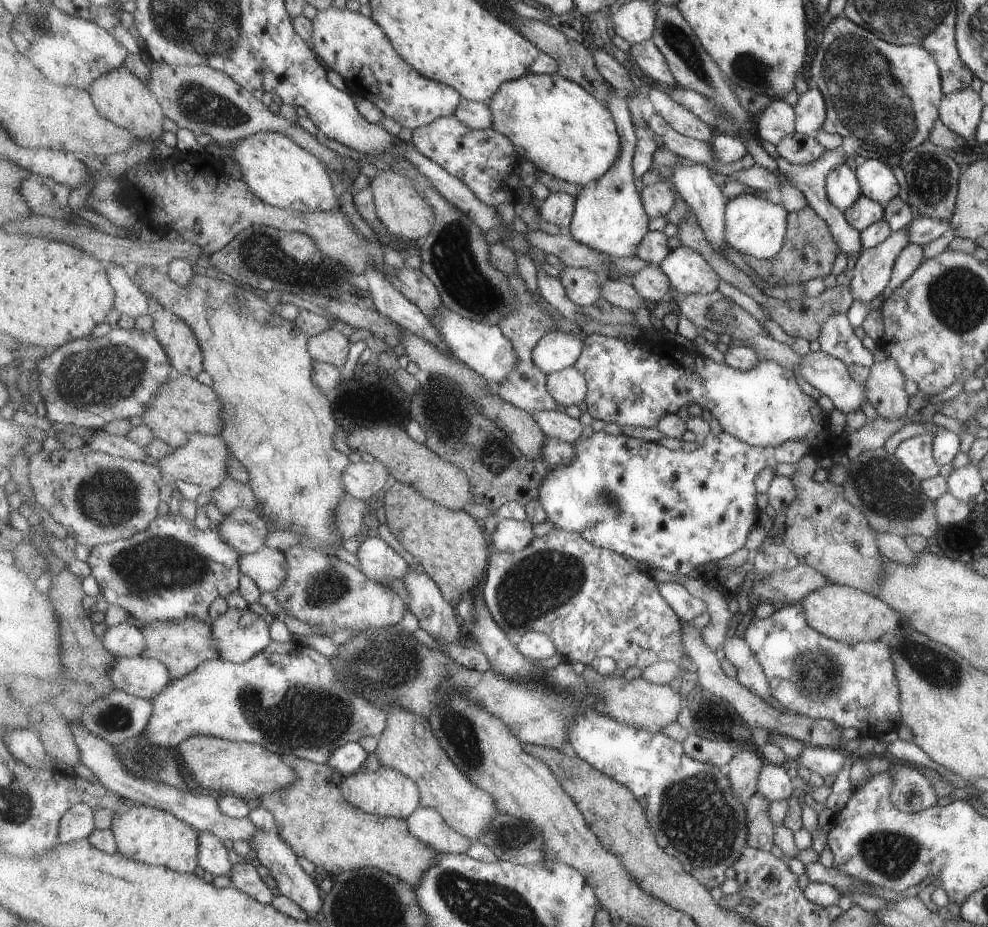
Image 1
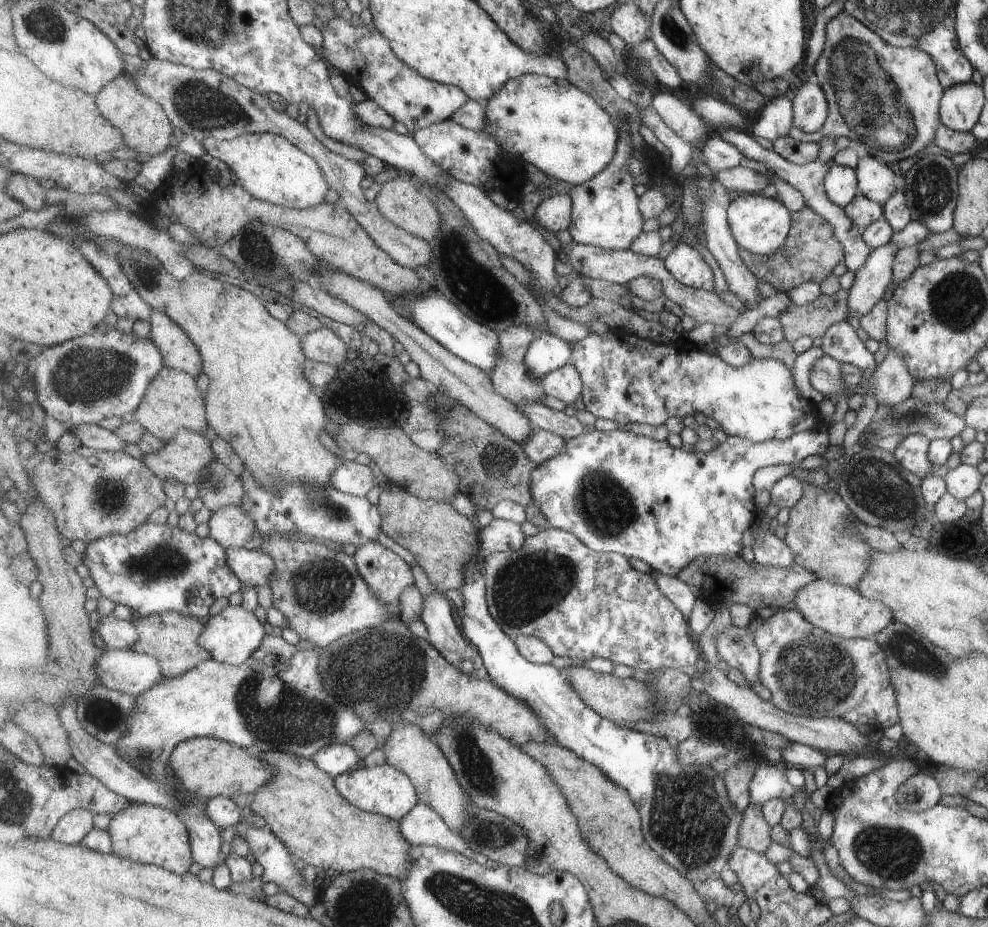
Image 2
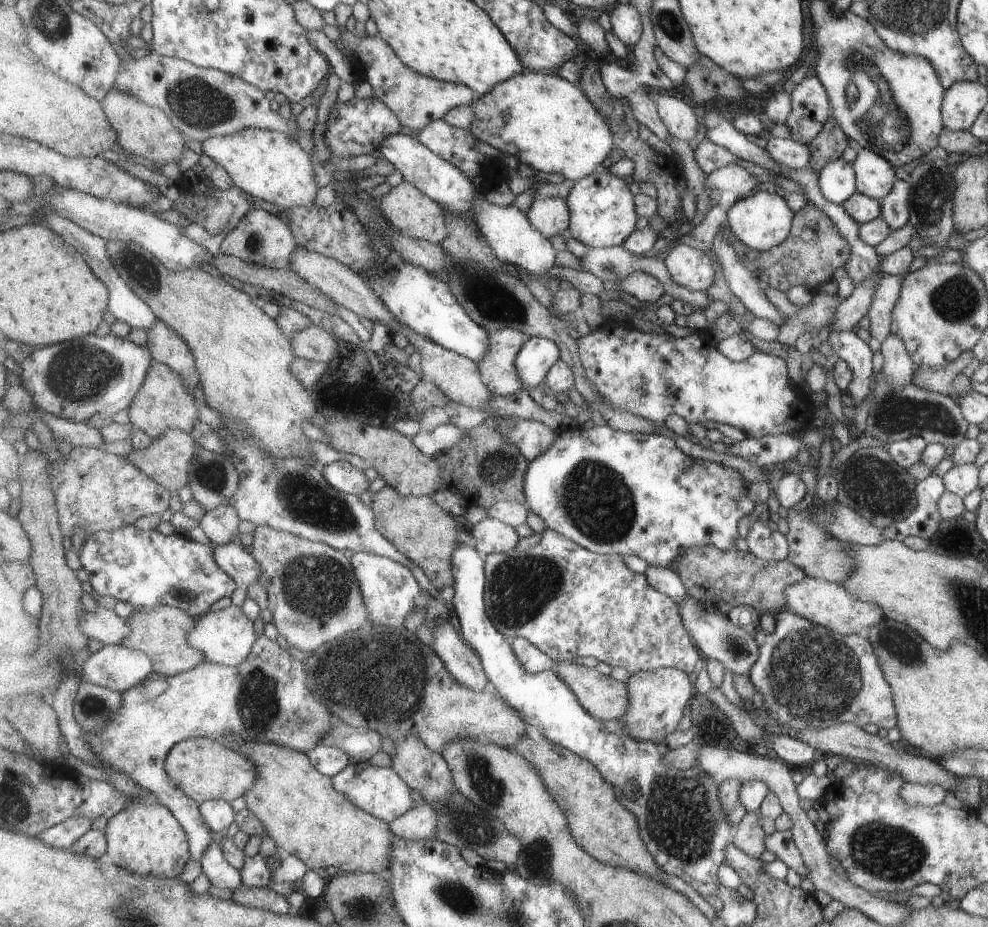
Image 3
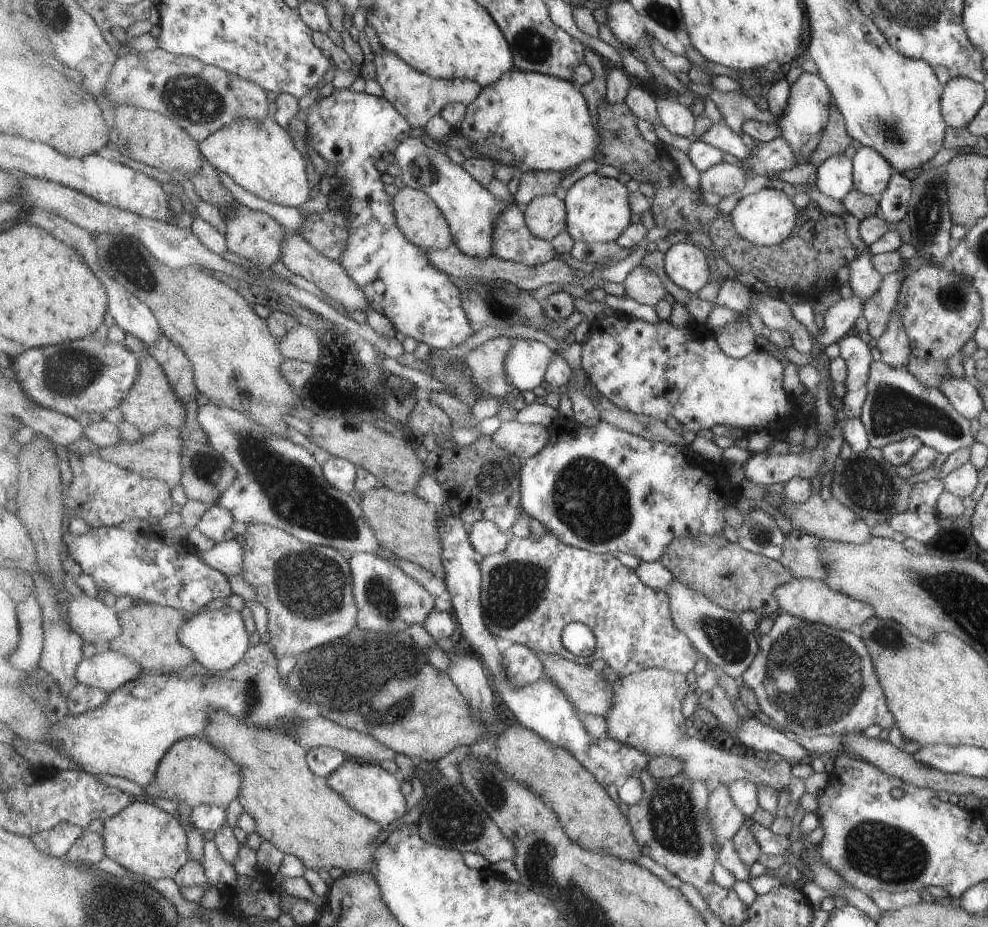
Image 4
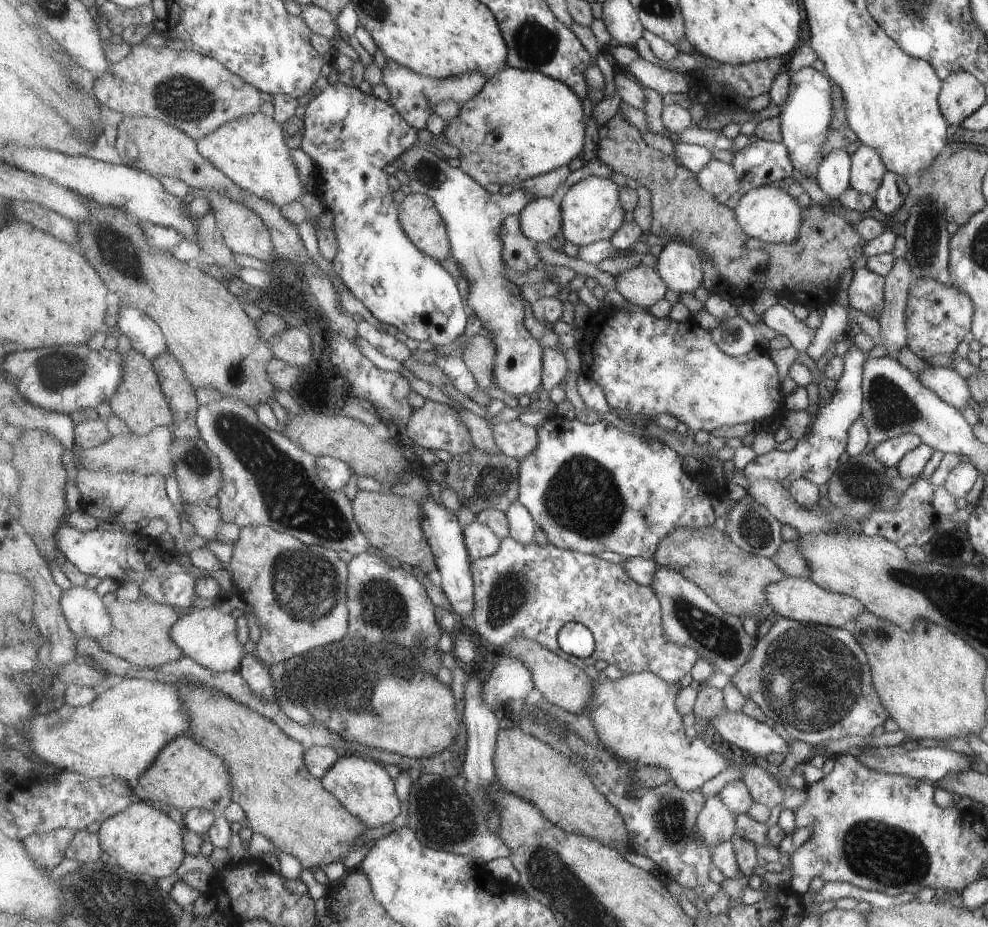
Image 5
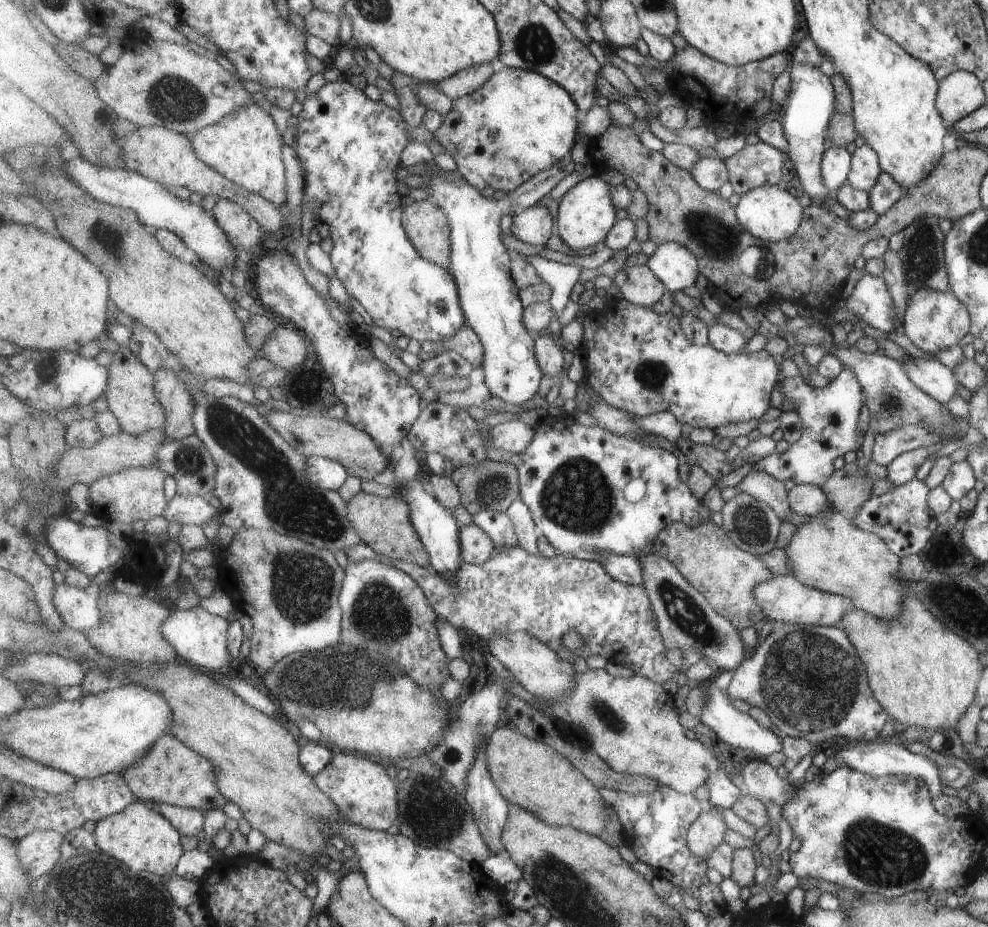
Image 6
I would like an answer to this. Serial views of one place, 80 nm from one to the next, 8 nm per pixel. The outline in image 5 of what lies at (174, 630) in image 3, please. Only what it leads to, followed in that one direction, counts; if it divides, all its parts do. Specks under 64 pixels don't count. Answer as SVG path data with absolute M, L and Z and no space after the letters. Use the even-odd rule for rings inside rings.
M141 594L134 601L121 601L115 598L107 608L114 625L109 634L97 640L103 650L142 667L161 666L185 656L171 636L173 624L183 613L181 610L158 603L145 594Z

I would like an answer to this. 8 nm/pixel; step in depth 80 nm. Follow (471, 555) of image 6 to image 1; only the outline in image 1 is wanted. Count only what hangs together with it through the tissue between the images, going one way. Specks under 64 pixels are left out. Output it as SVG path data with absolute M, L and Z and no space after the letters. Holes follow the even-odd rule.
M529 518L526 521L517 519L499 520L496 530L489 536L492 550L519 552L531 544L536 536L532 530L535 525Z

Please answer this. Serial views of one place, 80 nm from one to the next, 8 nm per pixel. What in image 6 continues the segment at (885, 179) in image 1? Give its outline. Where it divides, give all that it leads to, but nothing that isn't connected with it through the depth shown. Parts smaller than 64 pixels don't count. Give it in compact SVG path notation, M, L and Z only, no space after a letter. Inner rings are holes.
M863 143L855 147L850 154L850 169L846 178L846 183L854 189L867 191L876 183L881 169L877 163L877 154Z

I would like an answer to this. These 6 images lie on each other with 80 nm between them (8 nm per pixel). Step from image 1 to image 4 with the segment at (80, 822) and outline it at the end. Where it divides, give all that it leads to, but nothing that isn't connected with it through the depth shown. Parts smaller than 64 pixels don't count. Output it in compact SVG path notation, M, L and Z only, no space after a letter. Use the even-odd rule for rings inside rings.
M63 821L46 831L35 833L31 838L36 847L49 856L65 857L86 830L87 828Z

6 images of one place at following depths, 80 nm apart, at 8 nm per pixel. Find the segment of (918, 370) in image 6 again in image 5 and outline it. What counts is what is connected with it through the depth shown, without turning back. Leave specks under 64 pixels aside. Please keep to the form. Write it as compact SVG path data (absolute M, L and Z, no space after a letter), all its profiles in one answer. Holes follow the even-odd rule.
M929 365L920 372L918 380L957 410L969 405L967 402L971 396L966 379L949 367Z

